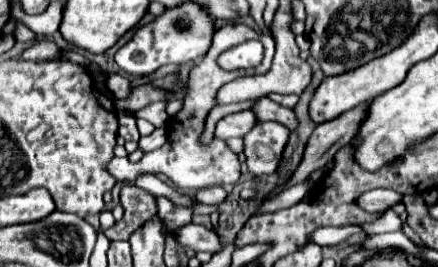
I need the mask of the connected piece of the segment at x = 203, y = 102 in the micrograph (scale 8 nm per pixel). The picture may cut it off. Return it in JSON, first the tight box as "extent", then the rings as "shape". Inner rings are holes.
{"extent":[107,24,275,190],"shape":[[[225,24],[221,26],[215,36],[213,36],[213,44],[209,48],[209,52],[203,56],[201,62],[195,62],[195,66],[189,70],[189,88],[183,96],[183,108],[167,122],[167,142],[153,152],[147,152],[139,162],[132,163],[128,157],[114,157],[113,162],[107,166],[107,172],[113,174],[117,181],[127,181],[134,183],[141,174],[165,174],[175,188],[179,190],[201,190],[201,188],[209,188],[209,186],[227,186],[227,184],[237,184],[239,176],[241,176],[241,164],[237,154],[227,146],[225,140],[221,138],[213,138],[209,144],[203,144],[201,136],[205,132],[205,120],[209,116],[209,112],[213,110],[213,106],[217,104],[217,92],[221,86],[225,86],[227,82],[239,78],[239,76],[255,76],[255,74],[265,74],[271,68],[271,60],[275,54],[275,40],[271,34],[263,34],[263,32],[255,32],[253,28],[245,26],[245,24]],[[249,38],[255,38],[259,42],[263,42],[265,46],[265,58],[263,64],[259,64],[257,68],[249,68],[249,70],[235,70],[235,72],[225,72],[217,66],[217,56],[231,48],[237,46]]]}

